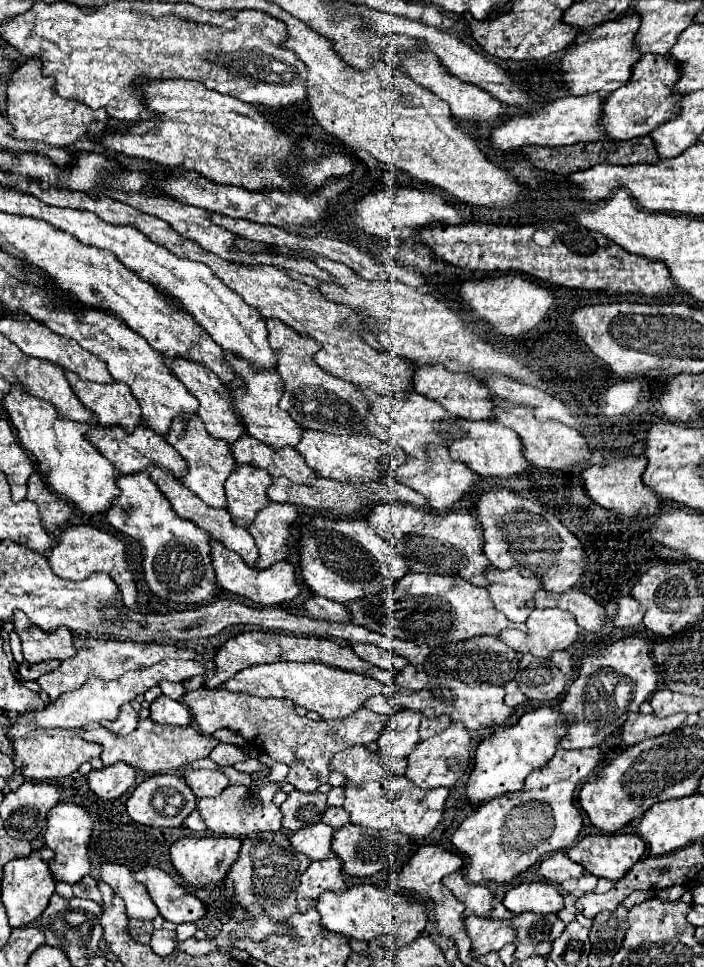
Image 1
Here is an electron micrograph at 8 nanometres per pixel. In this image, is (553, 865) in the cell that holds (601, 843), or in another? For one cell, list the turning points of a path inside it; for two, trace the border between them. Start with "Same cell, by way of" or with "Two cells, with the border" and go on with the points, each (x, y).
Two cells, with the border (567, 851), (567, 855), (574, 862), (581, 864), (584, 867), (585, 872)

